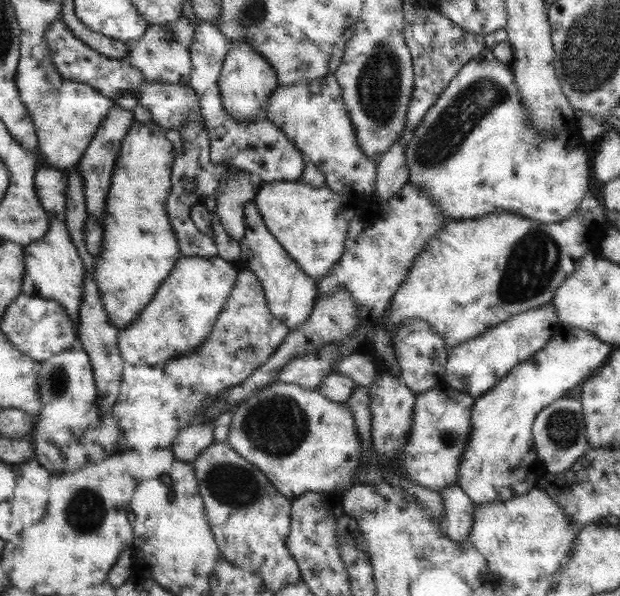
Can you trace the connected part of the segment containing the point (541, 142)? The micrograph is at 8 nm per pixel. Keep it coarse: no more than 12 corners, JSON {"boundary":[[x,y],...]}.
{"boundary":[[490,47],[413,131],[449,219],[572,217],[592,160],[541,135]]}

